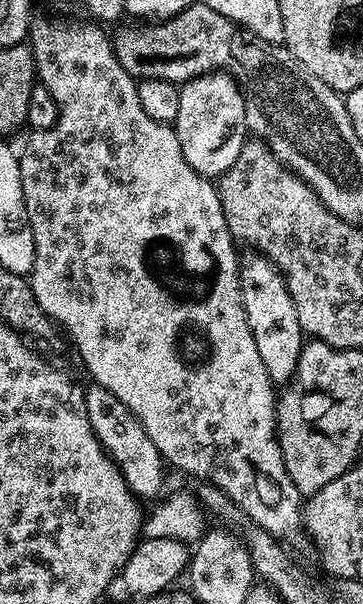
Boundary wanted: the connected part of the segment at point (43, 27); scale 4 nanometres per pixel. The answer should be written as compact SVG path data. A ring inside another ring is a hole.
M42 19L39 23L37 20L28 32L28 39L34 53L37 82L47 87L48 93L52 95L58 106L58 119L54 127L48 128L47 131L34 131L30 135L31 139L26 143L26 148L20 151L18 160L20 181L26 198L26 216L34 238L34 264L28 276L30 288L40 309L44 309L46 316L54 320L69 342L70 339L74 342L74 347L78 350L83 365L90 370L92 377L90 379L104 389L110 390L124 403L135 418L142 423L143 429L152 439L152 445L156 445L156 449L171 468L172 466L179 467L184 474L195 475L195 480L216 485L228 497L232 497L232 501L236 501L236 505L240 505L240 509L244 509L244 513L248 513L248 517L252 517L256 525L260 525L280 541L287 541L286 539L292 538L297 531L303 530L304 499L299 495L292 479L288 477L286 466L282 464L282 454L276 434L276 387L268 377L268 369L264 369L264 361L260 361L256 341L252 341L252 333L248 329L248 321L242 304L242 288L238 285L237 274L221 275L218 271L202 272L209 265L210 259L230 255L234 247L236 248L236 240L230 235L228 221L224 221L224 209L220 205L218 188L209 178L198 175L185 160L173 126L152 121L152 117L148 117L148 113L144 113L144 109L138 107L138 83L126 72L124 65L120 65L114 52L113 42L108 35L106 39L105 33L101 31L103 28L97 22L86 22L90 23L49 23L48 20ZM102 91L108 91L108 107L110 107L108 115L114 117L114 121L108 125L110 127L108 131L104 131L104 127L102 131L98 131L98 103L102 103L102 111L106 107ZM90 183L99 183L100 186L106 187L106 199L100 200L98 207L106 211L107 225L114 227L114 244L90 243ZM186 323L194 323L194 327L202 327L202 331L210 335L210 343L214 343L214 359L210 359L210 367L202 367L198 375L194 375L194 371L186 371L186 367L178 363L178 355L174 355L174 335L178 335L178 331L182 331Z

